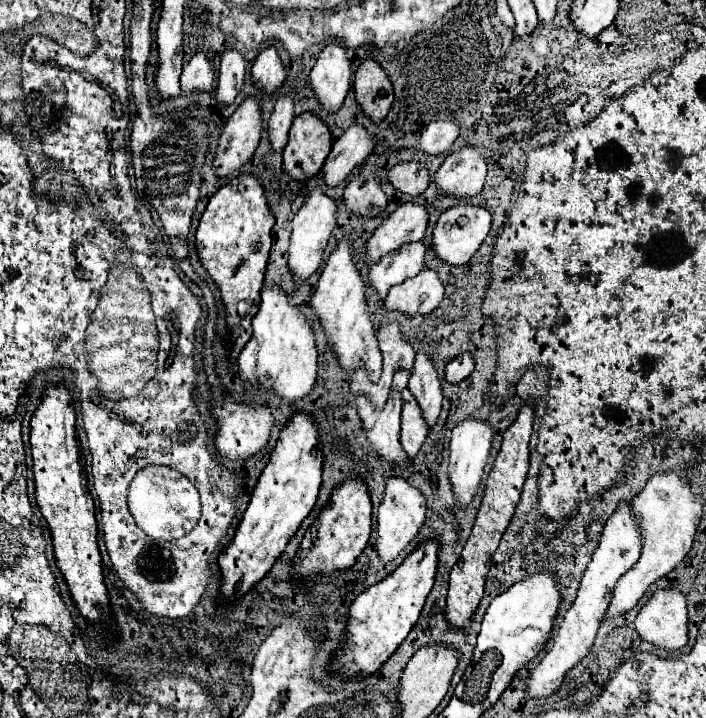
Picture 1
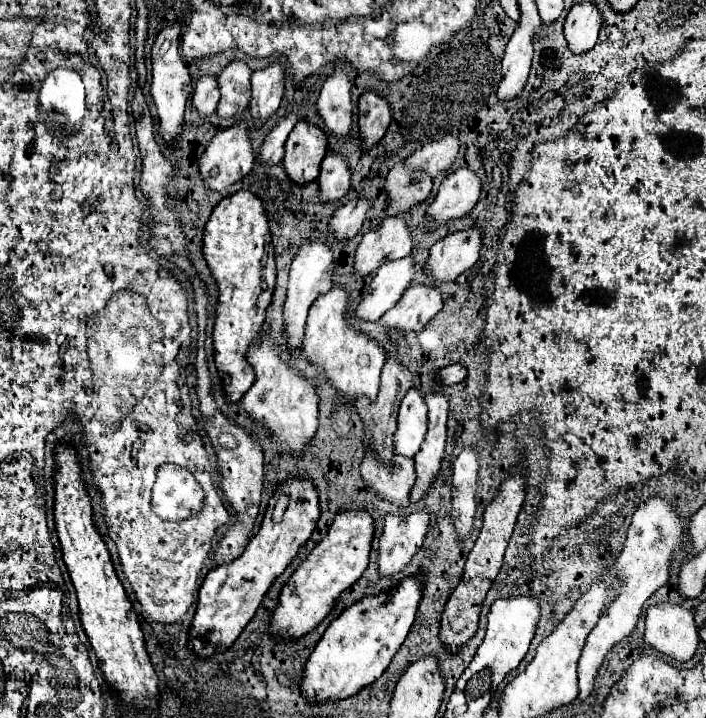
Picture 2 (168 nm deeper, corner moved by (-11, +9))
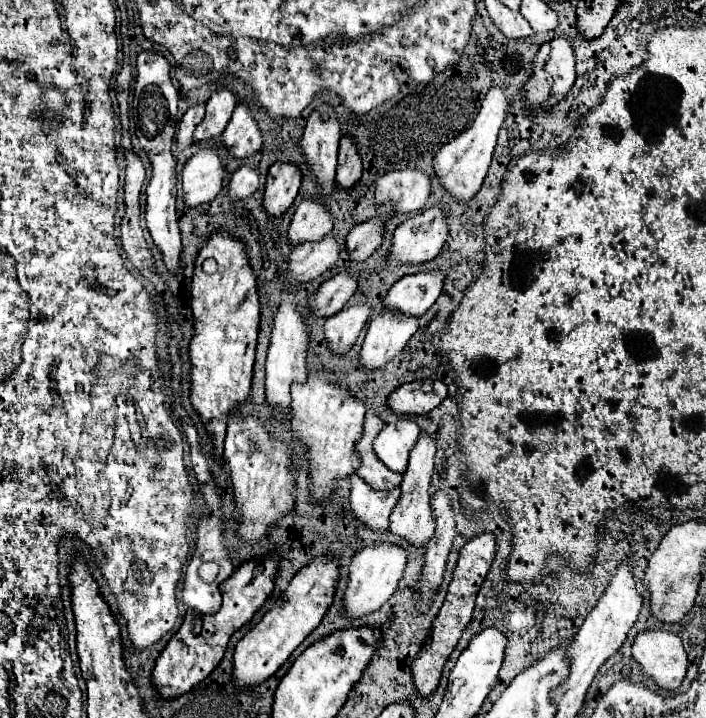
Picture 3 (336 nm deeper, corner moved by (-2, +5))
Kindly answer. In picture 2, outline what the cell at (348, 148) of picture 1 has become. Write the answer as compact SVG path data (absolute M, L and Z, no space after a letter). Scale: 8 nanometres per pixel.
M329 151L321 163L321 175L317 183L321 187L323 201L339 201L351 187L351 169L347 157L343 153Z

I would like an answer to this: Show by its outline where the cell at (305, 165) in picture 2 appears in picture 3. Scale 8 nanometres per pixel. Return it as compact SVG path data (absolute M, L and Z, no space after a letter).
M274 163L266 177L262 207L270 217L280 217L294 203L300 187L300 169L292 163Z

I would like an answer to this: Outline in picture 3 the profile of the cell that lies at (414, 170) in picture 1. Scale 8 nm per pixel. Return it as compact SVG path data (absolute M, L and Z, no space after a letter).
M382 205L378 209L378 217L356 225L348 237L346 237L346 251L350 253L352 261L364 261L368 259L382 243L382 219L390 217L392 207L390 205Z

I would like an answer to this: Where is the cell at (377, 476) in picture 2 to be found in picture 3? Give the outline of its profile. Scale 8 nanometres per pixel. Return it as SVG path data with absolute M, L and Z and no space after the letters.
M350 477L350 507L370 531L388 531L388 517L400 497L396 491L374 491L360 477Z

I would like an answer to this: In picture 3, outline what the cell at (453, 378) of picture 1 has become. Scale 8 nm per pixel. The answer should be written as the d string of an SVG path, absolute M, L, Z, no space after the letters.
M414 381L394 389L388 397L388 407L394 415L428 415L446 397L442 381Z

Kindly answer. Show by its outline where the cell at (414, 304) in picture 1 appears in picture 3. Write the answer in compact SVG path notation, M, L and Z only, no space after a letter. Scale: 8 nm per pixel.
M380 313L366 333L360 365L368 371L382 369L388 361L392 361L406 345L406 341L418 331L416 317L398 317L390 313Z

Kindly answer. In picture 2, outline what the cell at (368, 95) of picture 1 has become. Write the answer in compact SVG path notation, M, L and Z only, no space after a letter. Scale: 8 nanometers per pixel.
M365 91L359 99L359 127L363 147L377 143L391 123L391 105L379 91Z

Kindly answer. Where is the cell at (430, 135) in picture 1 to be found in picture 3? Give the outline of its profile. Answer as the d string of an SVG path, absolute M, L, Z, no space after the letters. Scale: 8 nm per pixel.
M392 171L376 181L372 197L374 207L392 203L392 215L410 215L420 211L430 195L430 179L422 171Z

